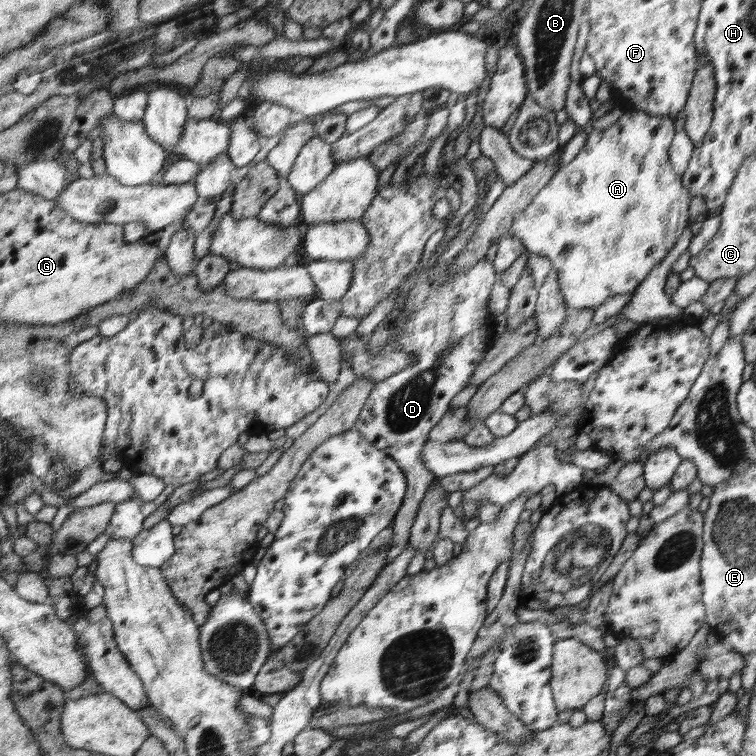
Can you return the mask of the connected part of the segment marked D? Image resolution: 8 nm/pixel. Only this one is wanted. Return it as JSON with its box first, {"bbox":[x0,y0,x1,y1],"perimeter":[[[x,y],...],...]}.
{"bbox":[354,258,497,568],"perimeter":[[[483,258],[470,270],[451,272],[449,268],[450,265],[438,268],[436,263],[429,270],[422,270],[418,283],[401,302],[404,308],[400,308],[402,312],[396,317],[393,326],[403,330],[399,342],[400,351],[416,359],[408,368],[375,384],[354,426],[376,448],[389,453],[407,477],[407,494],[400,506],[399,515],[395,516],[392,546],[387,552],[384,568],[410,542],[412,524],[434,480],[435,474],[428,470],[422,457],[427,436],[443,415],[451,410],[450,401],[470,384],[471,376],[486,358],[486,352],[482,350],[488,342],[488,296],[497,279],[495,266]]]}

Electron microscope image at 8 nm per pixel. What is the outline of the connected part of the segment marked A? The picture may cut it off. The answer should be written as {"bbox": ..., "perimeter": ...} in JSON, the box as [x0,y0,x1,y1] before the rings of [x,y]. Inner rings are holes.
{"bbox":[507,111,693,309],"perimeter":[[[628,111],[623,113],[618,121],[610,125],[606,129],[593,129],[585,139],[586,144],[582,150],[575,156],[570,164],[562,167],[556,172],[555,177],[531,200],[526,208],[516,219],[513,220],[511,228],[507,233],[520,237],[523,240],[525,248],[530,253],[536,253],[540,256],[548,257],[551,260],[552,268],[558,271],[558,282],[565,300],[567,308],[574,309],[596,309],[600,304],[607,302],[612,296],[617,294],[627,294],[638,290],[638,286],[650,274],[650,272],[659,263],[662,263],[669,255],[669,252],[675,248],[675,244],[679,242],[681,235],[686,231],[688,226],[688,216],[691,215],[690,206],[693,196],[688,188],[684,186],[681,178],[678,178],[668,162],[671,142],[674,138],[674,120],[668,116],[654,116],[644,111]]]}

